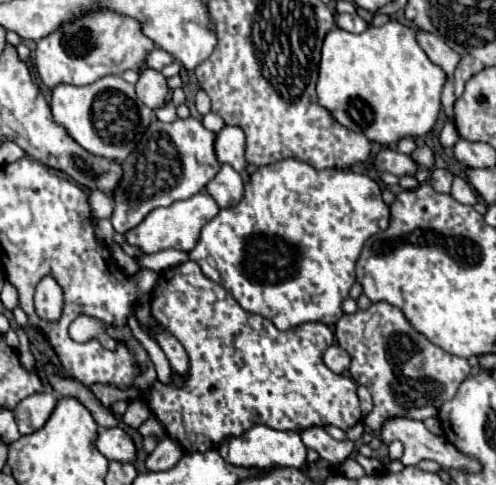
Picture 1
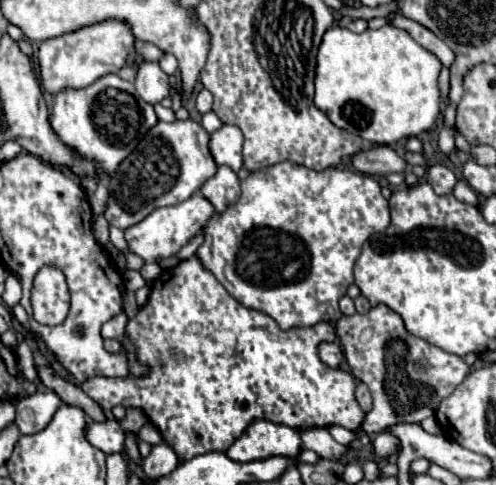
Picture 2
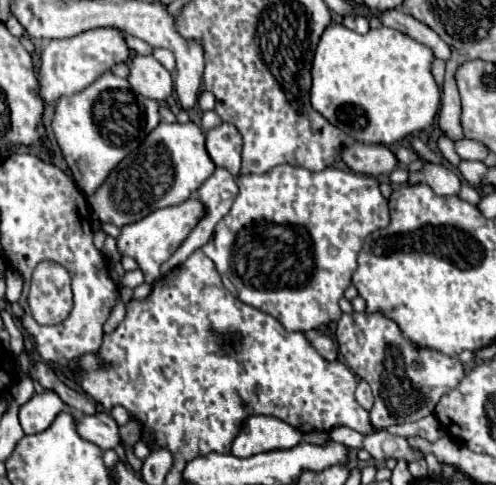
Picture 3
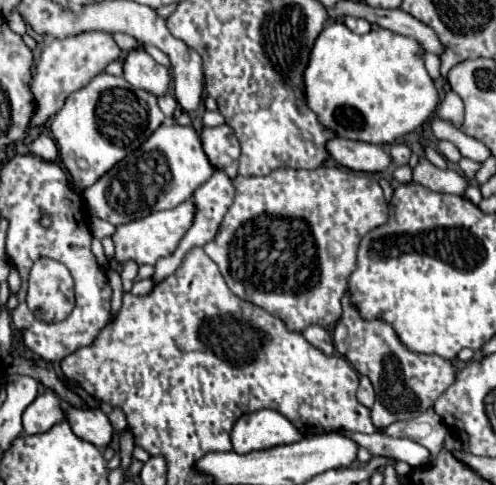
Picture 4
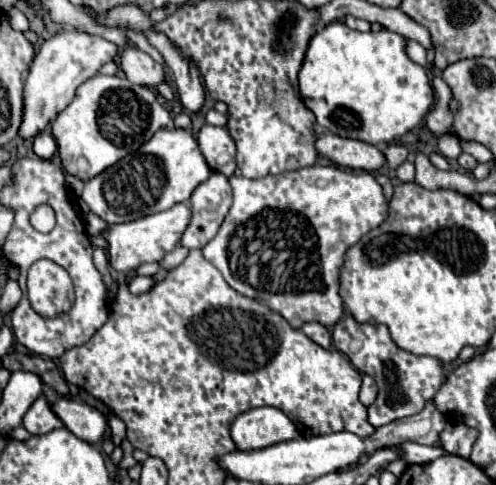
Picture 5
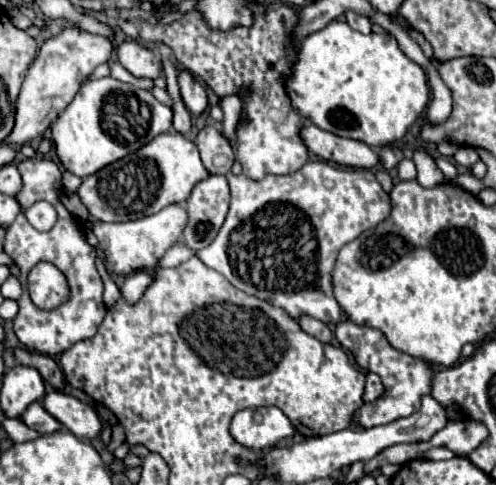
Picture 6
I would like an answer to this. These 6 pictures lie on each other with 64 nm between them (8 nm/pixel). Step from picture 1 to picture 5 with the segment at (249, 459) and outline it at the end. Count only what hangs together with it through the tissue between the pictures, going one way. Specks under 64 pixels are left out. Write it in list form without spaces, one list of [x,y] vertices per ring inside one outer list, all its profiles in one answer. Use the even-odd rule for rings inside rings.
[[[254,408],[240,414],[230,428],[236,450],[260,450],[278,442],[288,442],[298,438],[296,426],[278,408]]]

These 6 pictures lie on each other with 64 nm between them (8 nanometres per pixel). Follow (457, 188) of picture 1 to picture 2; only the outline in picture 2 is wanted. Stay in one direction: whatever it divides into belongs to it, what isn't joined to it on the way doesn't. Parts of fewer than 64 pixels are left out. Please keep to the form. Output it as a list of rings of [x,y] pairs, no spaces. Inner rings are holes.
[[[458,180],[458,184],[454,186],[454,192],[452,192],[458,200],[464,200],[466,204],[472,204],[476,206],[478,204],[478,194],[466,184],[466,180]]]

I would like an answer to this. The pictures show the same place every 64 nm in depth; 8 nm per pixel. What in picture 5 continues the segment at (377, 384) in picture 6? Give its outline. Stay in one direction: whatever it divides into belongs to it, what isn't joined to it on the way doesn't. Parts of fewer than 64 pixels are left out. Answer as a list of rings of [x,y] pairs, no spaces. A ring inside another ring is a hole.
[[[362,376],[362,388],[360,388],[360,402],[364,406],[370,406],[374,400],[376,400],[376,384],[374,384],[374,378],[372,376]]]

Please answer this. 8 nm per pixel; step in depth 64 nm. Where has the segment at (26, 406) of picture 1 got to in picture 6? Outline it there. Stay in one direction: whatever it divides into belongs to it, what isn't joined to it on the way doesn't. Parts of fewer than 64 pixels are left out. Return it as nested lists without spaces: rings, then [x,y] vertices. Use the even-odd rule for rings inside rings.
[[[32,402],[28,406],[28,410],[22,414],[22,420],[24,420],[24,424],[28,428],[32,428],[32,430],[36,430],[40,434],[52,434],[52,432],[62,428],[62,424],[52,414],[46,412],[42,402]]]

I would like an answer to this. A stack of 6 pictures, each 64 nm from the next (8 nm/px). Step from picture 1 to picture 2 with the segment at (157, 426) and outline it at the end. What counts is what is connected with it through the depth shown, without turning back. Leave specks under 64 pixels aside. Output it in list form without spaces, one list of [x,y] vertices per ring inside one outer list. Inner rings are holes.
[[[146,422],[142,428],[140,428],[140,432],[138,432],[138,438],[140,440],[146,440],[146,442],[150,442],[152,446],[154,444],[160,444],[164,438],[160,436],[160,430],[154,426],[154,424],[150,424],[150,422]]]

